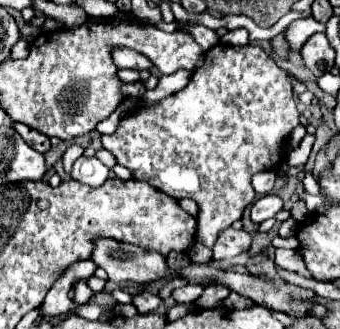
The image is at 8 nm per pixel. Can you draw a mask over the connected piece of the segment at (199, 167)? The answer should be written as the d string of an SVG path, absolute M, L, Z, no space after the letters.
M217 43L215 47L211 47L209 51L205 51L205 57L203 57L203 65L193 71L191 75L191 81L187 83L187 87L183 87L181 91L173 93L173 95L167 95L165 99L157 101L157 103L151 103L151 105L143 105L139 111L135 113L129 113L127 117L121 119L119 127L115 133L111 135L101 135L101 141L103 141L103 147L107 151L111 151L117 159L119 165L127 167L135 179L139 181L147 181L149 185L161 189L163 193L171 195L173 199L193 199L197 205L199 205L199 215L197 215L197 241L203 243L205 247L213 247L215 241L217 241L217 235L225 229L229 229L235 221L239 221L243 217L243 211L247 205L251 205L255 201L255 189L251 185L251 177L259 171L277 171L287 155L287 137L291 135L291 131L299 125L299 111L297 111L297 105L295 105L295 99L293 99L293 89L291 89L291 83L287 81L287 73L273 61L271 55L267 55L261 47L253 47L253 45L247 45L247 47L231 47L231 45L223 45L223 43Z

